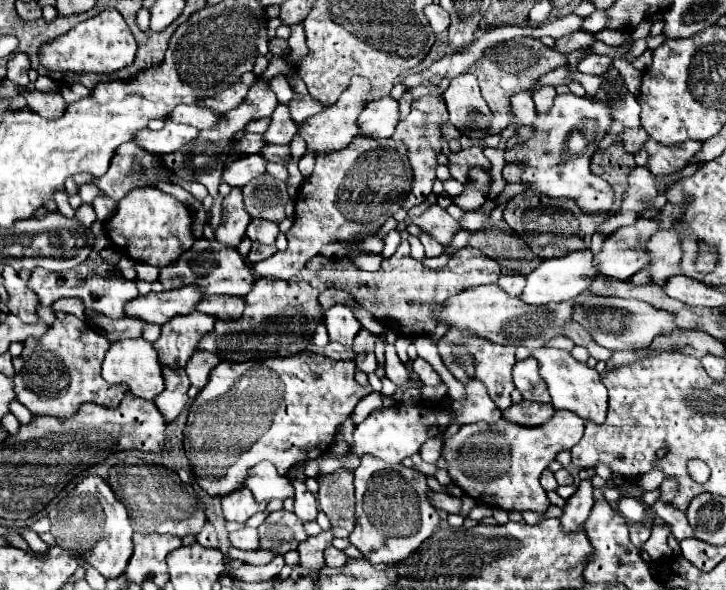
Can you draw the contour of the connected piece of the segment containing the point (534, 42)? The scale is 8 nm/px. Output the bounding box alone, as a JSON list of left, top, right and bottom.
[468,36,568,134]

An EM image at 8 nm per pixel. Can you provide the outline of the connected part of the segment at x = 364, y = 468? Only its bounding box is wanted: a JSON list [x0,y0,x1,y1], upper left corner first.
[348,454,440,564]

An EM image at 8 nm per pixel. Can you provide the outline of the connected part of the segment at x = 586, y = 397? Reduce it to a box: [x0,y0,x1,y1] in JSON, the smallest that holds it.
[532,348,608,424]

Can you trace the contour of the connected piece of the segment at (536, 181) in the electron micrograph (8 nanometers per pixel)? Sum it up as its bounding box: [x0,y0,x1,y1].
[516,94,614,216]

